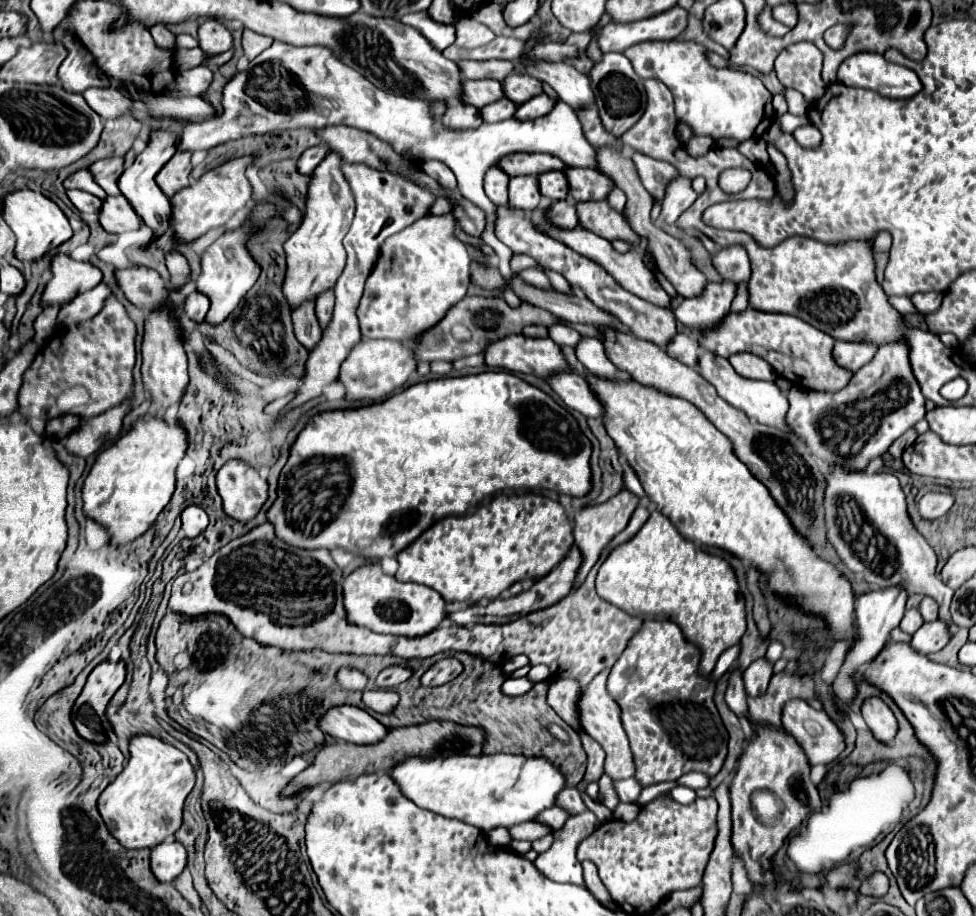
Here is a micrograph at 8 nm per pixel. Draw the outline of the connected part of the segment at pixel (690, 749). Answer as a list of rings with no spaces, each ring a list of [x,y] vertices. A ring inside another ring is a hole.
[[[644,620],[636,636],[628,642],[608,676],[608,692],[622,708],[622,724],[630,738],[634,752],[636,780],[642,786],[662,780],[676,780],[678,776],[698,770],[704,774],[718,774],[724,764],[728,748],[728,732],[720,722],[720,714],[712,702],[716,684],[698,674],[700,650],[690,644],[680,628],[668,620]]]

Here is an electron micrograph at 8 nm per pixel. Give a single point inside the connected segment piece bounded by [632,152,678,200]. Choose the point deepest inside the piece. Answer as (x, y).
(654, 174)

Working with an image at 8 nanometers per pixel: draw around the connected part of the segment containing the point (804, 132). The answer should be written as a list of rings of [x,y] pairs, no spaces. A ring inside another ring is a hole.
[[[812,124],[794,130],[794,138],[796,138],[798,144],[804,146],[804,148],[808,148],[808,146],[810,146],[810,148],[816,148],[816,146],[820,146],[820,140],[822,140],[818,128],[812,126]]]

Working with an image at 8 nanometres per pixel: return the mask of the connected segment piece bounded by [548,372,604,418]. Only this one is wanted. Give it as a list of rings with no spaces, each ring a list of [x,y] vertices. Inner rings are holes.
[[[562,372],[558,376],[552,376],[552,380],[548,380],[548,384],[552,386],[552,390],[562,398],[562,402],[568,408],[584,414],[586,418],[604,416],[602,402],[584,376],[574,374],[574,372]]]

